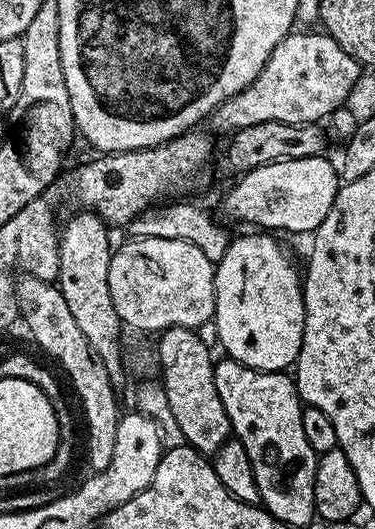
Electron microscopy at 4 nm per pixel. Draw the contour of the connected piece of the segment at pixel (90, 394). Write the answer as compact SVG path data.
M31 276L16 278L16 303L20 305L20 318L28 325L32 338L68 373L76 394L80 397L80 406L84 409L82 422L88 425L88 462L93 471L107 468L114 460L114 443L118 441L118 424L122 407L116 403L117 387L113 386L102 360L90 348L86 336L78 329L74 315L66 304L56 282L38 280Z

